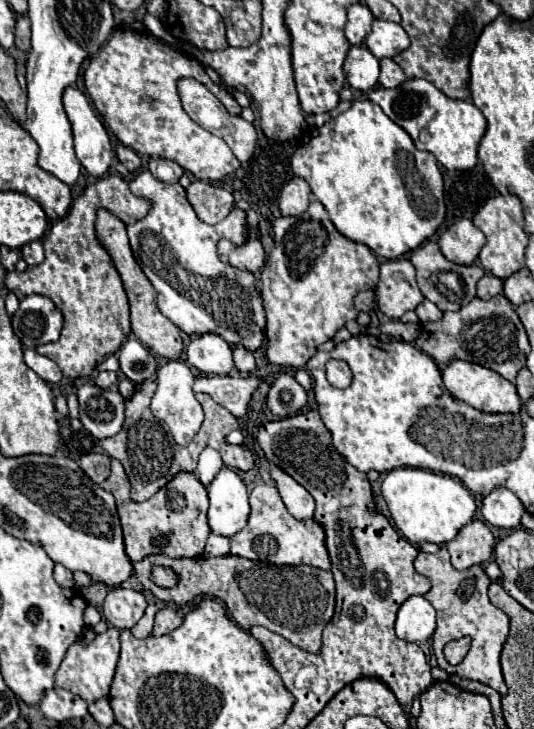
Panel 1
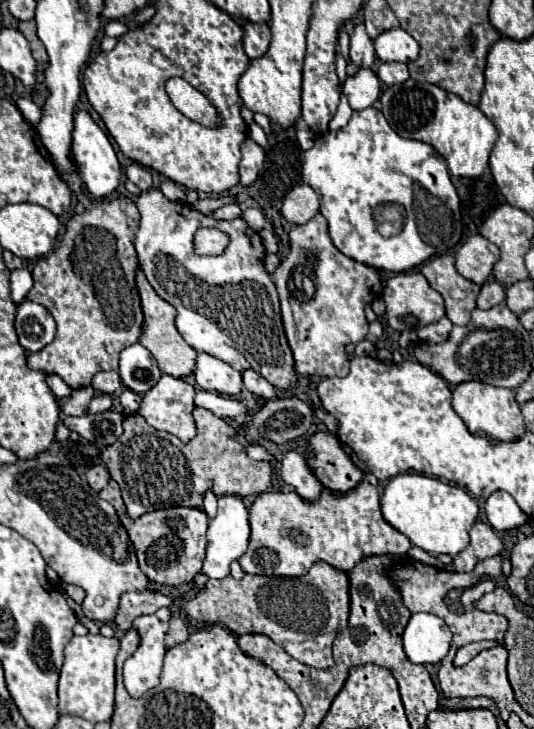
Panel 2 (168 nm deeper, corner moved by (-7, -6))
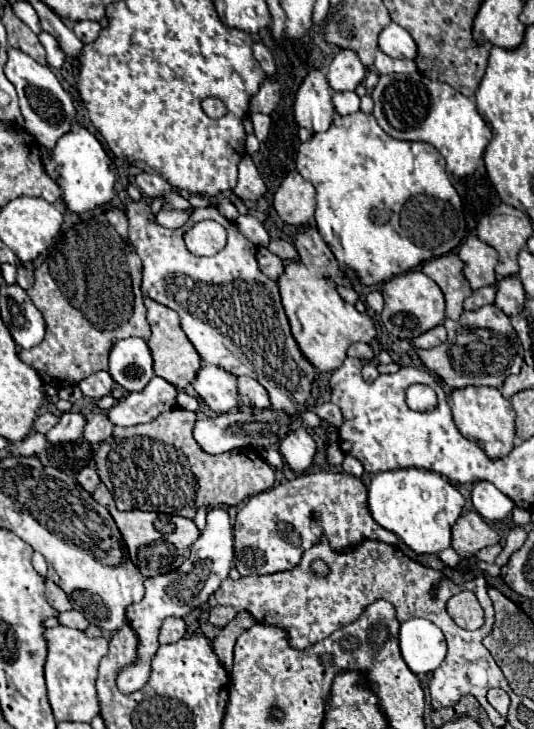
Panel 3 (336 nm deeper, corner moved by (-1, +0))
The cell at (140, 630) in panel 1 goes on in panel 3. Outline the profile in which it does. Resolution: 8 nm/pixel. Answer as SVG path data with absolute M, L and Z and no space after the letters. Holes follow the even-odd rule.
M210 508L208 510L208 522L200 538L192 544L190 556L182 562L180 568L160 574L154 578L146 578L146 594L140 602L132 604L126 612L128 624L134 628L138 634L138 662L132 664L130 668L124 668L118 672L118 688L122 692L136 692L140 690L148 676L150 676L150 660L158 650L158 632L162 622L172 616L172 618L184 618L198 606L204 606L208 598L220 588L222 580L228 576L232 560L234 560L234 536L232 536L232 526L226 508Z

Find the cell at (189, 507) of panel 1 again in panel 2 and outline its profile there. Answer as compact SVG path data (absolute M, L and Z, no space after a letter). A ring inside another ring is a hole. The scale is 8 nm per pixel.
M110 480L110 484L100 492L100 498L110 500L116 512L120 514L120 522L128 530L128 536L136 550L140 570L148 576L148 580L178 586L188 584L200 572L206 558L206 528L208 528L208 516L202 508L186 508L186 506L162 508L146 512L140 518L132 520L126 512L122 492L116 480Z

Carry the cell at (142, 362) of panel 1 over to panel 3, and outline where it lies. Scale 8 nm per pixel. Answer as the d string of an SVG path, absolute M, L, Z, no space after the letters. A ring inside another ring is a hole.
M142 338L118 340L110 350L110 370L114 382L126 392L140 392L152 378L152 354Z

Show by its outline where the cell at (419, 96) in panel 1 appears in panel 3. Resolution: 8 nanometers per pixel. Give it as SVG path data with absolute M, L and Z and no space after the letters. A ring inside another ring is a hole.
M414 72L380 76L380 82L372 90L372 100L372 114L388 136L432 144L444 156L446 170L452 176L468 176L476 170L492 132L470 98L444 82L434 82L420 72Z

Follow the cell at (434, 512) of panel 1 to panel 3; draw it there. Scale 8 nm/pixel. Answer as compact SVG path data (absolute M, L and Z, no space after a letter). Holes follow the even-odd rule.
M420 468L378 472L368 486L372 518L394 532L416 554L436 554L450 546L450 528L458 520L464 502L464 496L444 476Z

